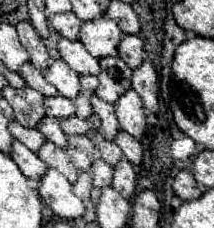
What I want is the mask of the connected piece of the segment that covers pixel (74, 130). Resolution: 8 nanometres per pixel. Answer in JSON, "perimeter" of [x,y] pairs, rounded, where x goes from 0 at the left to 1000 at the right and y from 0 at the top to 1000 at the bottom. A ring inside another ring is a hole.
{"perimeter":[[[313,513],[285,522],[285,557],[313,592],[397,592],[435,566],[435,539],[416,522],[369,522],[369,513]]]}

